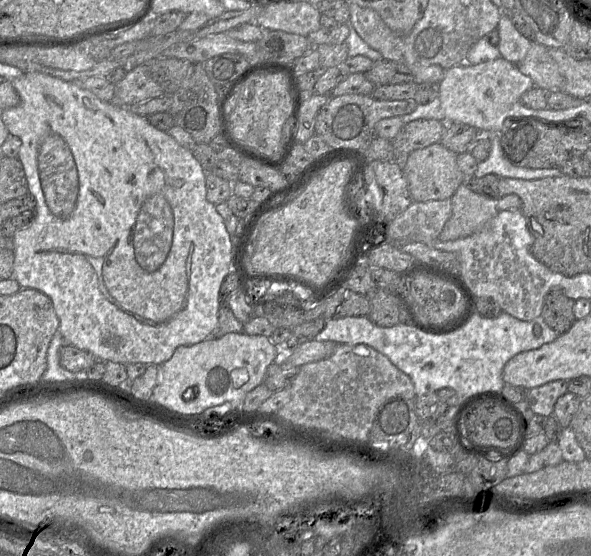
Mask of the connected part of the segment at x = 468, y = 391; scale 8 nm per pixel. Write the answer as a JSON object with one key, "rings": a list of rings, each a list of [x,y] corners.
{"rings":[[[475,311],[459,329],[448,334],[426,333],[409,322],[399,323],[392,327],[380,327],[368,316],[360,316],[327,320],[324,329],[315,336],[314,340],[347,345],[365,344],[372,347],[410,377],[416,397],[434,393],[442,388],[454,389],[458,394],[466,397],[487,390],[502,391],[505,385],[503,368],[513,356],[523,351],[538,349],[544,344],[553,342],[559,335],[546,324],[542,316],[531,321],[523,321],[506,312],[494,318],[487,318]]]}

